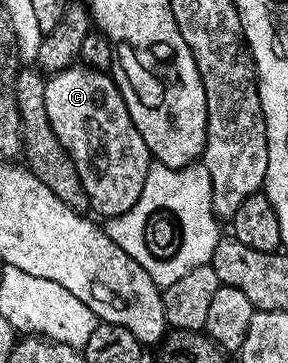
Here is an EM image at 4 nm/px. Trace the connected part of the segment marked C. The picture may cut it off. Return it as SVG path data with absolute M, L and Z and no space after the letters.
M77 63L60 73L51 74L45 83L46 114L49 116L53 131L72 157L91 201L91 208L100 212L104 219L111 219L130 211L142 195L146 183L148 168L154 164L151 151L146 147L146 139L134 125L130 111L120 94L115 80L102 69L93 69L91 65Z

